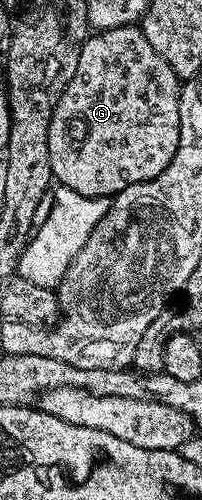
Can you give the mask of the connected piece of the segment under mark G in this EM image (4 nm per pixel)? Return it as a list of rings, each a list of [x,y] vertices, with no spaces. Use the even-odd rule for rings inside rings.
[[[141,26],[117,27],[107,31],[94,31],[87,38],[80,49],[80,61],[76,65],[76,73],[72,81],[64,89],[56,109],[52,113],[52,121],[48,125],[48,161],[52,161],[54,179],[61,186],[76,189],[76,193],[84,193],[84,197],[100,197],[101,199],[113,197],[121,193],[130,185],[138,182],[148,182],[156,178],[164,169],[168,169],[169,162],[176,156],[177,145],[180,142],[180,95],[182,83],[180,76],[148,45],[148,37],[144,37]]]

